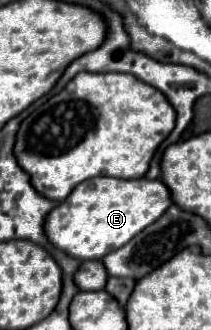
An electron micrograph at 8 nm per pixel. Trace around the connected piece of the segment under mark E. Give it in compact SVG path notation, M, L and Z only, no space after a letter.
M93 177L91 181L77 185L73 193L47 215L45 231L51 243L71 257L103 259L157 221L171 205L171 193L161 179Z

